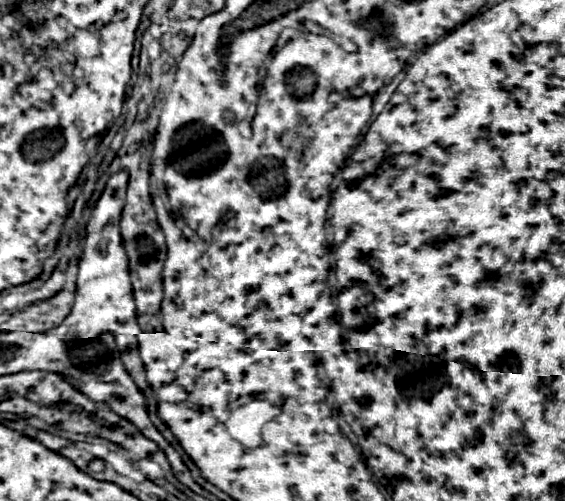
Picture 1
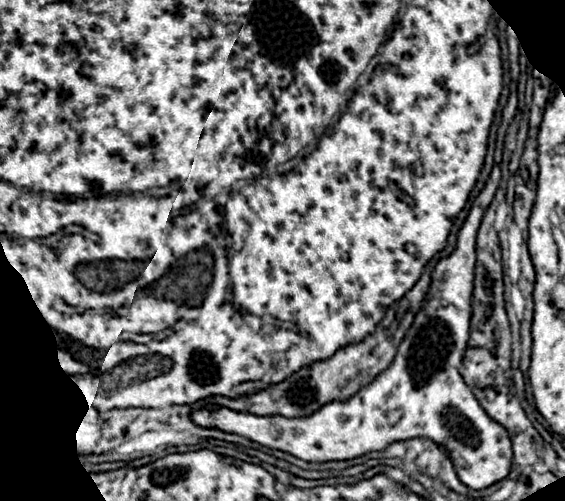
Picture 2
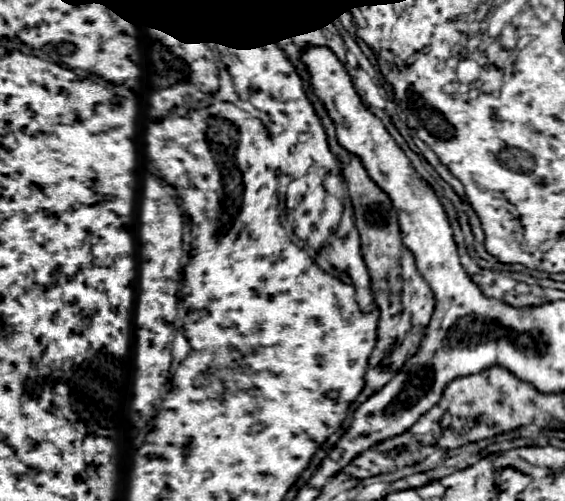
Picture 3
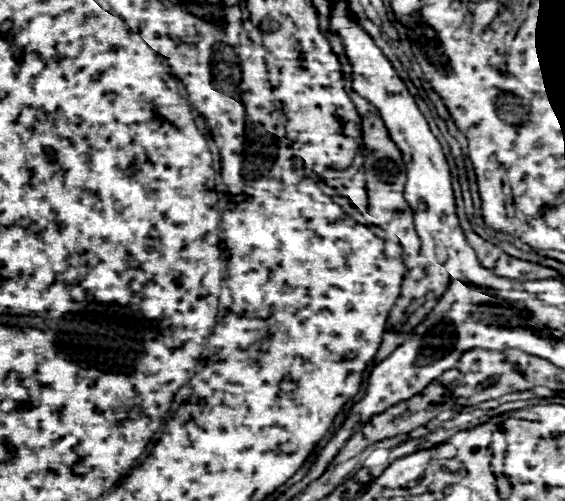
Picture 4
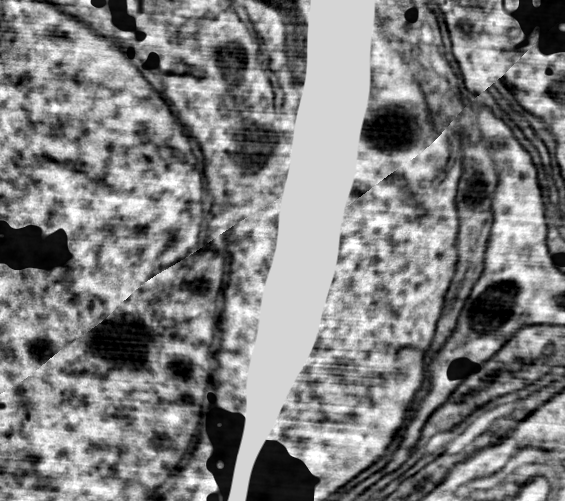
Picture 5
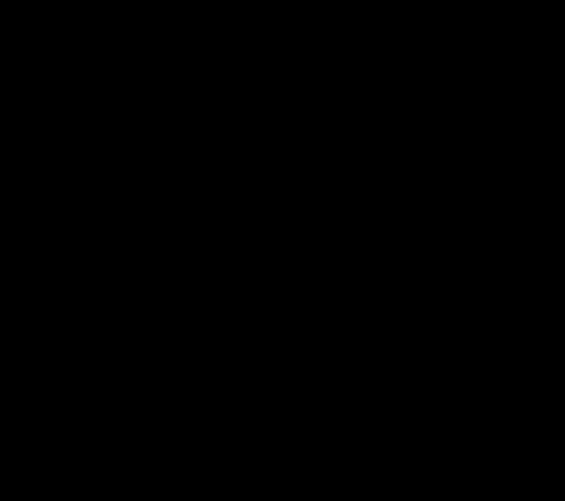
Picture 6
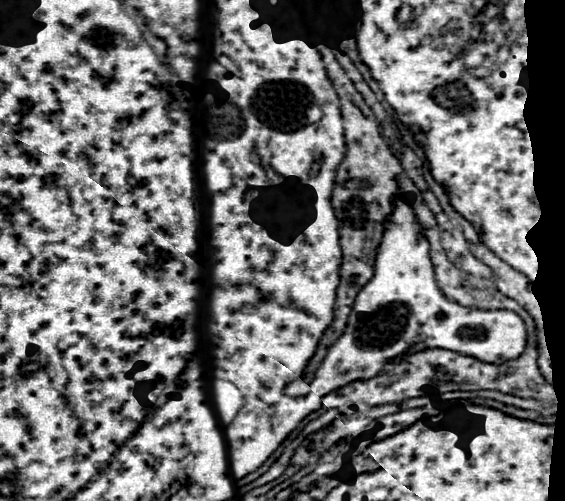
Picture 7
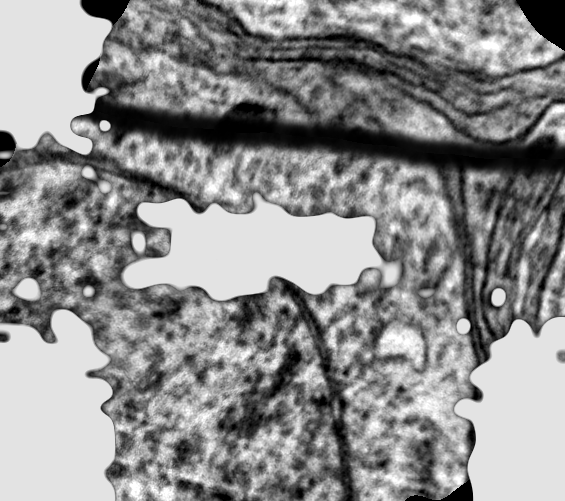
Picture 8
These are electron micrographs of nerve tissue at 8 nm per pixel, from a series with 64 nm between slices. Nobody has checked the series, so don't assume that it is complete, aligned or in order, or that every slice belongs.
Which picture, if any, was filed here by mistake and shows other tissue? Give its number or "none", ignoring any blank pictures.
none

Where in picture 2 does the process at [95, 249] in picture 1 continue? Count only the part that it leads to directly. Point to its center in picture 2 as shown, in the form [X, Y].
[422, 391]

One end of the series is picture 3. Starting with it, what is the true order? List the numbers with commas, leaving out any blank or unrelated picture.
3, 4, 2, 5, 1, 8, 7

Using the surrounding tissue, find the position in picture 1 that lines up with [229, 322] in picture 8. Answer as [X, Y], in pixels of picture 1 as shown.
[405, 281]

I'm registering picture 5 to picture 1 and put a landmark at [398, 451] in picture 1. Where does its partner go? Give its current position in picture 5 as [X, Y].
[159, 413]

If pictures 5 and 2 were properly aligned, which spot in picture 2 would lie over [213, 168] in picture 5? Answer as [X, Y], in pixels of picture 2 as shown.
[179, 229]

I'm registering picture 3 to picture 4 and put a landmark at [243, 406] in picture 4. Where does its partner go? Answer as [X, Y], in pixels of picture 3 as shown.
[212, 448]

